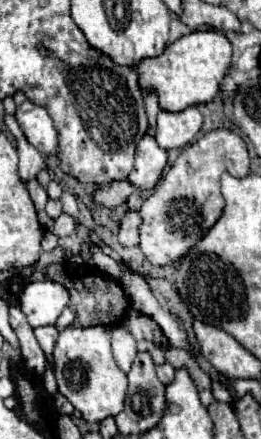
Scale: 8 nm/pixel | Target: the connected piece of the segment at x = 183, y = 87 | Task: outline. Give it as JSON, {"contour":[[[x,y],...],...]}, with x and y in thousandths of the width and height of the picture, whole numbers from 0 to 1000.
{"contour":[[[828,68],[728,73],[674,96],[644,100],[636,114],[598,132],[552,132],[521,150],[529,191],[544,205],[605,205],[605,237],[621,251],[682,255],[720,241],[751,241],[774,232],[805,232],[835,214],[843,182],[881,155],[889,105],[858,77]]]}

